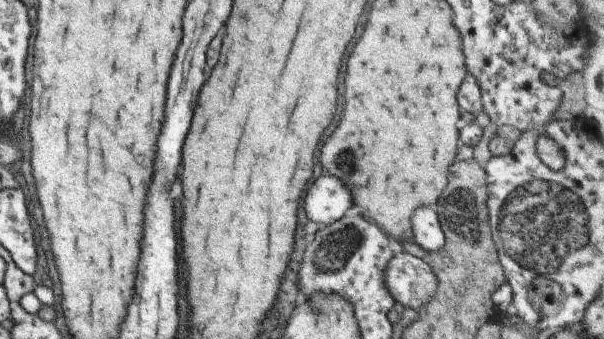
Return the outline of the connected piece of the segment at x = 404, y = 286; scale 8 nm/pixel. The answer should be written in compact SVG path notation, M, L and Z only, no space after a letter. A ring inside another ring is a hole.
M405 252L394 254L389 259L384 272L384 283L395 301L417 311L432 301L439 287L430 264Z

